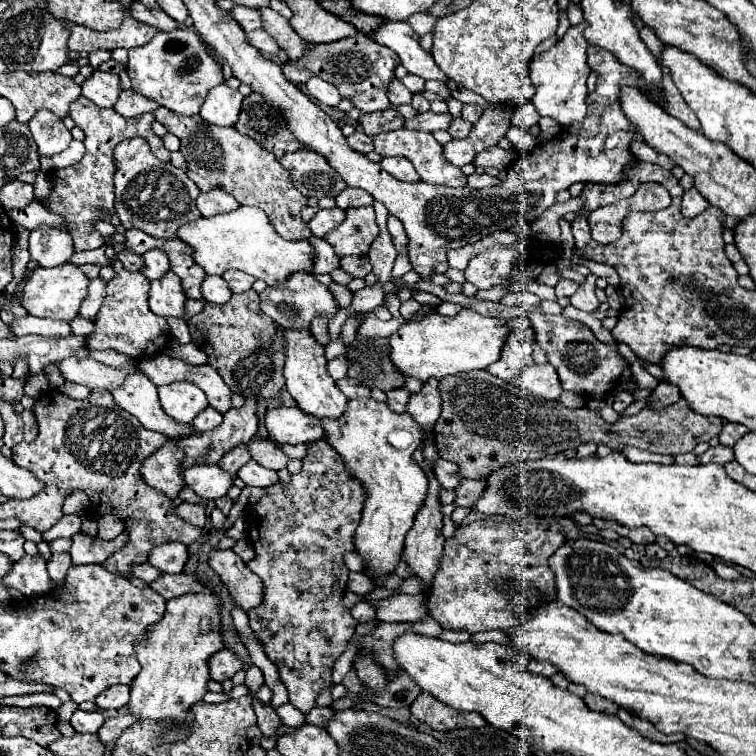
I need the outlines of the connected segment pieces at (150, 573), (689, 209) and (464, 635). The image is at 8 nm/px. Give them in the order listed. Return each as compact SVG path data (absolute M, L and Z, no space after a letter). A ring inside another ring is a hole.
M140 564L140 566L132 566L132 574L144 582L150 582L150 580L156 580L162 572L158 572L154 566L150 564Z
M686 190L684 200L682 200L682 216L686 218L696 218L698 214L702 214L706 208L710 206L710 202L706 202L706 198L702 198L702 194L698 194L698 190Z
M444 629L438 638L451 643L464 643L471 639L471 634L465 631L451 631Z

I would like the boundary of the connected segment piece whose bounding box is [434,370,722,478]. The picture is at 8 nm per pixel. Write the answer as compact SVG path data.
M488 370L446 376L440 380L440 394L442 414L434 426L434 442L444 460L460 466L464 478L486 478L514 460L562 454L586 442L606 444L612 452L620 452L622 446L634 446L652 454L678 456L680 452L692 452L696 444L708 442L722 430L720 418L702 416L690 410L684 400L662 410L644 406L638 414L620 416L618 422L608 424L600 414L588 408L570 410L554 400L542 400L512 382L492 376Z

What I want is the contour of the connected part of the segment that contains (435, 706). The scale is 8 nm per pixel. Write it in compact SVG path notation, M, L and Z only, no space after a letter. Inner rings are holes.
M422 692L410 706L410 712L426 722L432 730L454 730L454 728L482 728L488 722L476 712L458 712L438 702L432 694Z

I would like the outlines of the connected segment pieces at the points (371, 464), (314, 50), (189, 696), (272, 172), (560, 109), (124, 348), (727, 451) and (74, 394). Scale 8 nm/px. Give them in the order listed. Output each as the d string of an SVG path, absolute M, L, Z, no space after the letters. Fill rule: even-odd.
M374 398L350 400L342 418L322 420L322 426L328 444L344 458L352 476L356 476L368 492L362 520L354 534L354 548L364 560L364 572L370 574L372 580L384 582L402 560L404 536L412 528L414 516L426 498L428 478L412 460L412 452L422 444L424 432L408 412L396 414L386 406L386 402L376 402ZM394 430L404 430L412 436L412 444L406 450L398 450L390 444L388 436Z
M358 32L350 38L344 38L344 40L338 40L338 42L332 42L332 44L312 44L308 50L306 50L306 56L302 56L298 62L292 62L292 64L298 64L302 68L308 68L310 72L314 72L316 76L320 76L322 80L326 82L332 82L340 94L348 100L354 102L356 108L360 108L362 112L376 112L376 110L386 110L390 106L388 102L388 96L386 96L386 86L388 82L394 78L394 68L400 64L398 62L398 56L388 56L388 54L394 54L390 48L374 42L372 38L366 38L366 34Z
M198 576L204 590L200 594L182 594L166 602L166 612L160 622L156 622L148 632L146 638L138 644L138 660L142 664L140 674L134 678L130 686L130 714L152 720L172 718L188 722L190 706L208 692L210 672L208 660L212 654L224 648L222 640L222 616L220 616L220 592L214 586ZM210 618L212 632L200 632L200 620Z
M158 108L154 116L168 128L168 132L180 138L180 152L188 162L186 174L202 192L218 188L232 194L240 204L262 208L276 232L286 240L308 240L314 236L300 214L302 208L308 206L308 198L292 186L290 172L282 168L272 152L240 134L236 128L208 124L200 116L180 116L166 108Z
M586 22L578 26L570 26L556 46L552 46L550 50L542 54L536 54L530 62L530 76L532 76L532 84L536 86L532 104L536 106L540 116L550 116L558 120L562 126L568 126L572 122L582 122L588 108L586 106L586 96L588 96L586 78L590 74L590 66L586 62L588 42L582 34L584 28L586 28Z
M118 270L108 282L106 298L94 320L94 332L86 336L86 344L92 350L116 350L128 358L144 360L160 354L170 344L170 326L162 316L148 310L150 280L142 278L142 272Z
M716 446L716 448L708 448L702 456L700 456L700 462L702 464L706 464L706 462L716 462L716 464L726 464L726 462L730 462L730 460L734 460L734 452L732 452L732 448L726 448L726 446Z
M64 382L62 388L58 388L62 394L70 396L70 398L76 398L76 400L84 400L88 394L90 394L90 388L86 386L80 386L80 384L70 384L70 382Z

